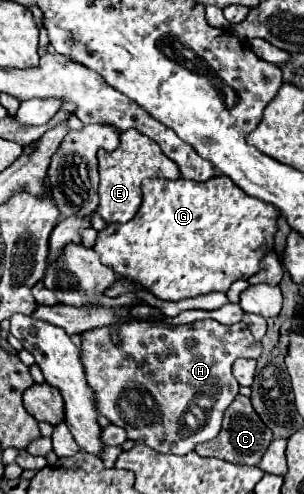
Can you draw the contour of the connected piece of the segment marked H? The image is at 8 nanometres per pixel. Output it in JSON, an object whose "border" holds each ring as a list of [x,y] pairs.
{"border":[[[197,320],[191,324],[165,324],[165,322],[133,322],[123,324],[115,334],[109,328],[85,332],[81,338],[81,362],[89,386],[97,392],[99,412],[113,424],[127,430],[135,442],[147,444],[157,452],[185,454],[195,450],[197,444],[207,442],[221,430],[221,418],[227,404],[239,394],[239,384],[231,374],[231,364],[237,358],[259,358],[261,342],[257,342],[243,322],[225,326],[217,320]]]}

